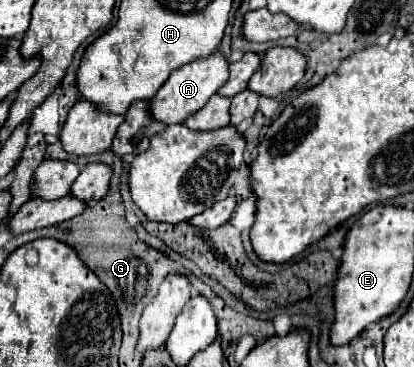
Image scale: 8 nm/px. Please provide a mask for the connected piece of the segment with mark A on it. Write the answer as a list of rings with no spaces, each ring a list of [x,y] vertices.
[[[215,51],[213,55],[205,59],[187,63],[175,69],[175,73],[171,73],[169,79],[159,87],[155,97],[151,97],[149,113],[151,117],[155,117],[155,121],[165,123],[165,125],[183,123],[189,115],[199,111],[209,101],[211,95],[217,93],[217,89],[227,81],[227,77],[229,77],[229,65],[227,65],[227,59],[219,51]]]

